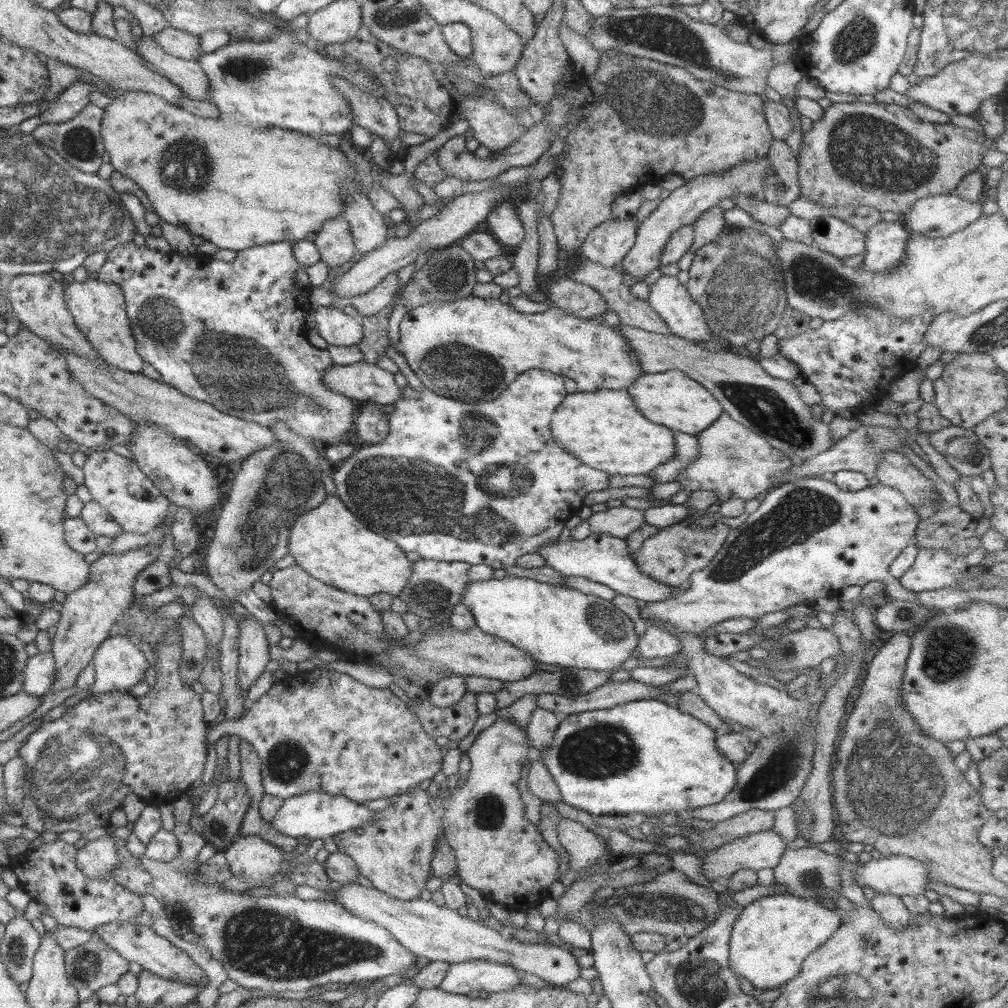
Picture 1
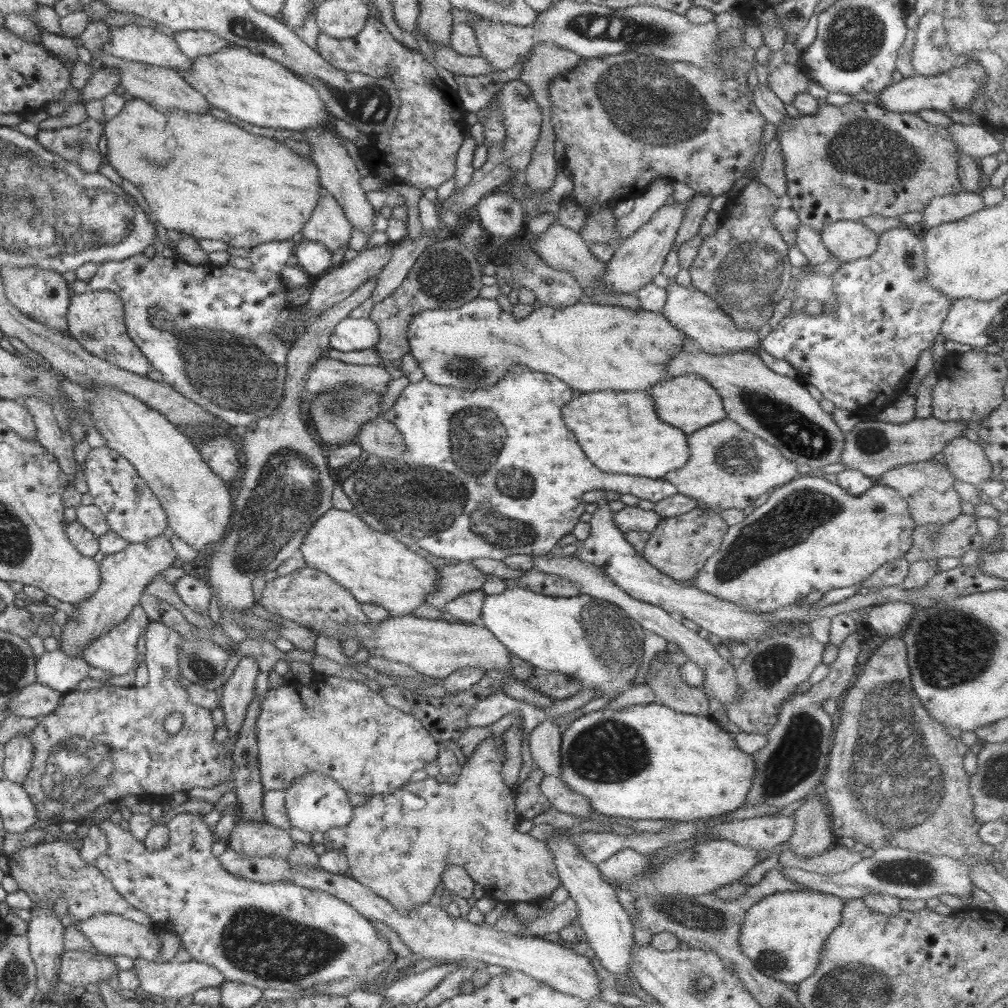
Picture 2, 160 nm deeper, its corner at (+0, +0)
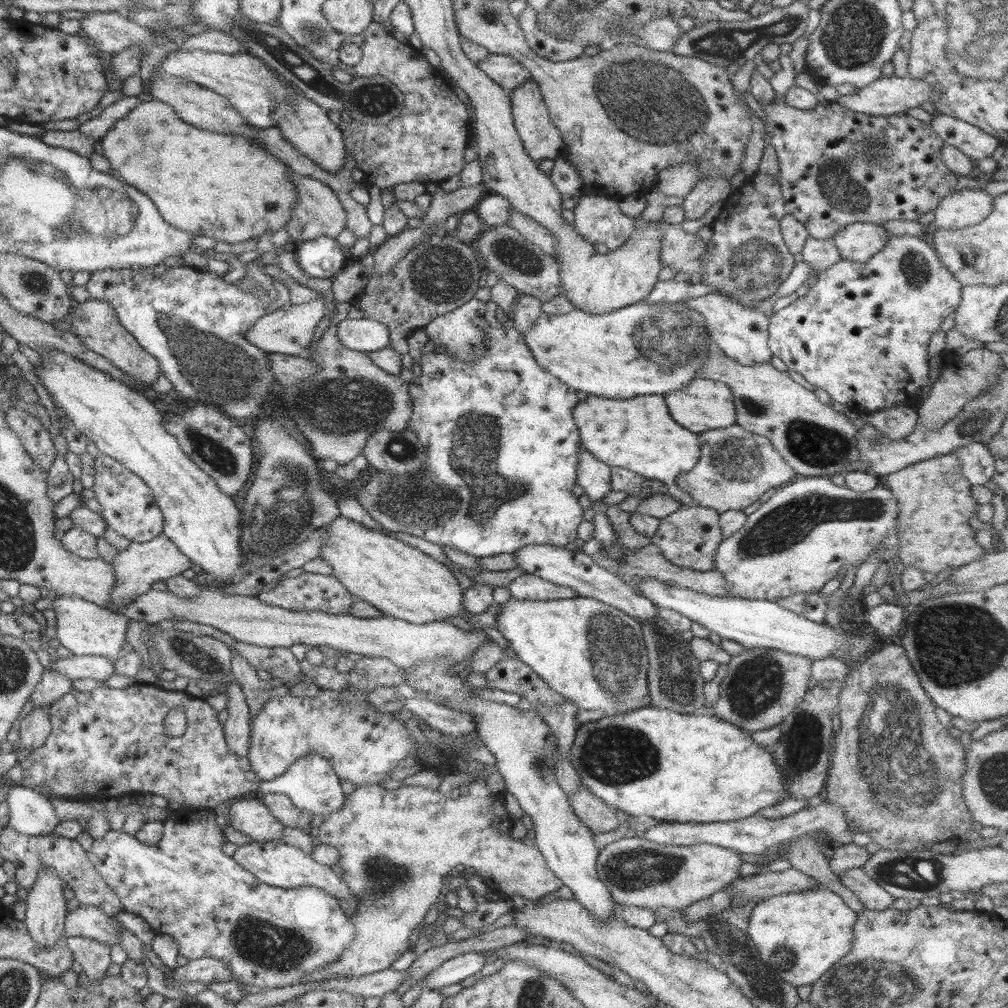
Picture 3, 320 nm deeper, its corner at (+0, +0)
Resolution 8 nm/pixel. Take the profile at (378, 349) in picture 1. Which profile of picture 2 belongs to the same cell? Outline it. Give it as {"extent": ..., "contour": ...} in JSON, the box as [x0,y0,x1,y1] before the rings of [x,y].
{"extent":[369,236,483,364],"contour":[[[441,236],[414,261],[402,284],[389,297],[374,304],[369,319],[376,323],[379,330],[379,341],[374,349],[381,358],[381,364],[398,360],[410,353],[407,328],[419,312],[458,308],[478,297],[483,284],[480,281],[480,264],[475,255],[455,236]]]}

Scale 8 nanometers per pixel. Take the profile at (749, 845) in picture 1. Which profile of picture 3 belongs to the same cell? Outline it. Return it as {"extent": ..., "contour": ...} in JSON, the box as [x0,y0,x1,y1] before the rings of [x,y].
{"extent":[596,835,744,911],"contour":[[[629,835],[619,840],[613,841],[612,843],[606,845],[600,852],[597,858],[598,862],[596,864],[596,871],[598,872],[598,879],[604,883],[604,887],[608,889],[610,897],[616,901],[619,905],[626,906],[638,906],[645,907],[649,910],[656,911],[660,907],[665,907],[666,909],[685,909],[688,906],[694,904],[694,902],[699,902],[712,894],[726,889],[730,886],[735,879],[740,877],[740,866],[744,863],[743,860],[738,857],[735,850],[722,848],[722,846],[716,846],[715,844],[708,844],[706,842],[700,843],[692,846],[674,846],[674,845],[661,845],[655,842],[647,841],[646,839],[641,839],[634,835]]]}

